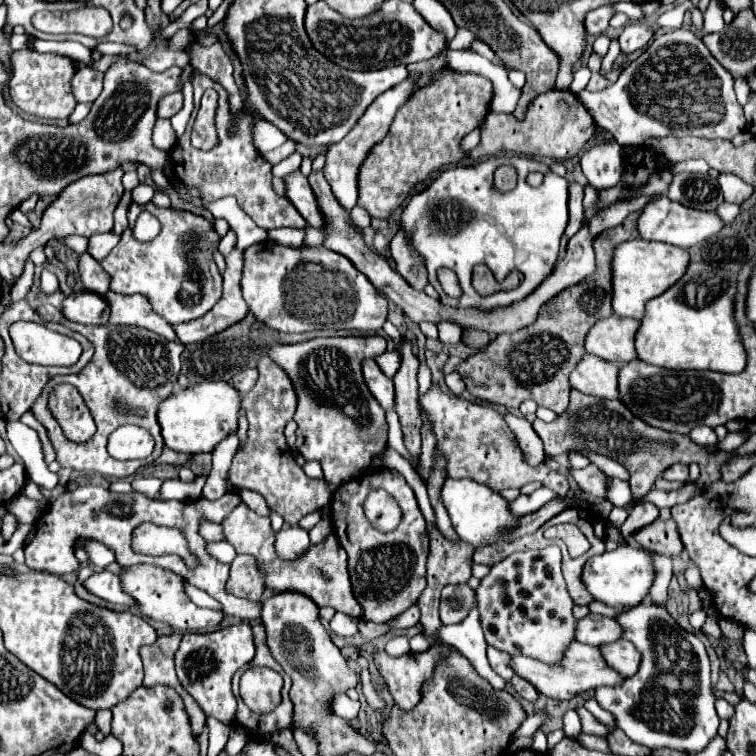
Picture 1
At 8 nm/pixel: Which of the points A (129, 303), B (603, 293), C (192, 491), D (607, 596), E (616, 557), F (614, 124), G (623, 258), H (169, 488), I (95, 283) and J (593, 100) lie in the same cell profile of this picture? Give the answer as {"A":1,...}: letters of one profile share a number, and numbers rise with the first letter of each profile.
{"A":1,"B":2,"C":3,"D":4,"E":4,"F":5,"G":6,"H":3,"I":7,"J":5}

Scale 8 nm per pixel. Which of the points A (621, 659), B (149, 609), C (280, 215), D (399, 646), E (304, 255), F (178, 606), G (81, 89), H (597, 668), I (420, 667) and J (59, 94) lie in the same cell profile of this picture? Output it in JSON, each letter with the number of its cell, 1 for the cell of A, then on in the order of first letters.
{"A":1,"B":2,"C":3,"D":4,"E":5,"F":2,"G":6,"H":7,"I":8,"J":9}

